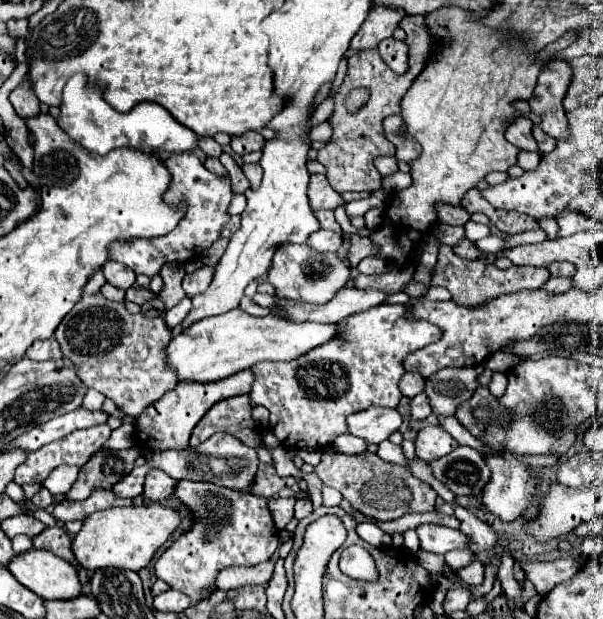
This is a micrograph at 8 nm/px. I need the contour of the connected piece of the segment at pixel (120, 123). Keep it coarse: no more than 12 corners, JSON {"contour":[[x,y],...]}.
{"contour":[[86,74],[62,92],[56,124],[86,150],[186,152],[196,134],[160,104],[116,112]]}

